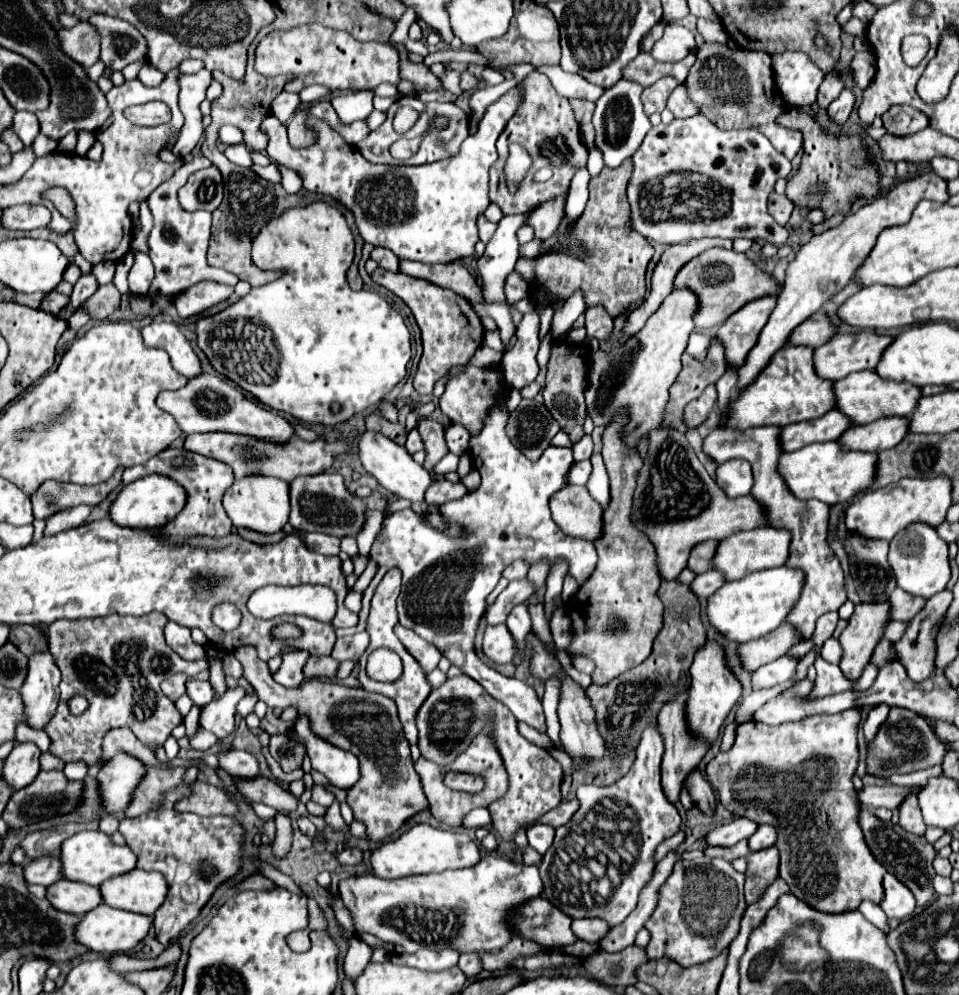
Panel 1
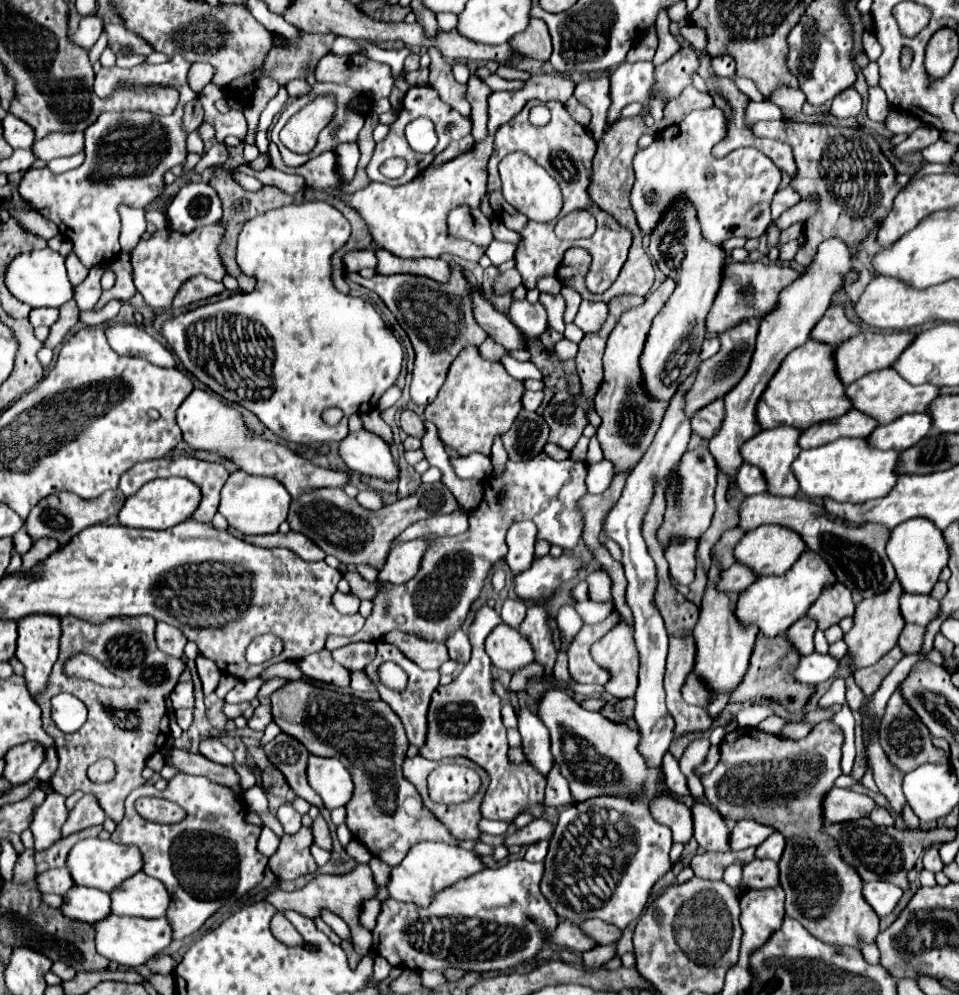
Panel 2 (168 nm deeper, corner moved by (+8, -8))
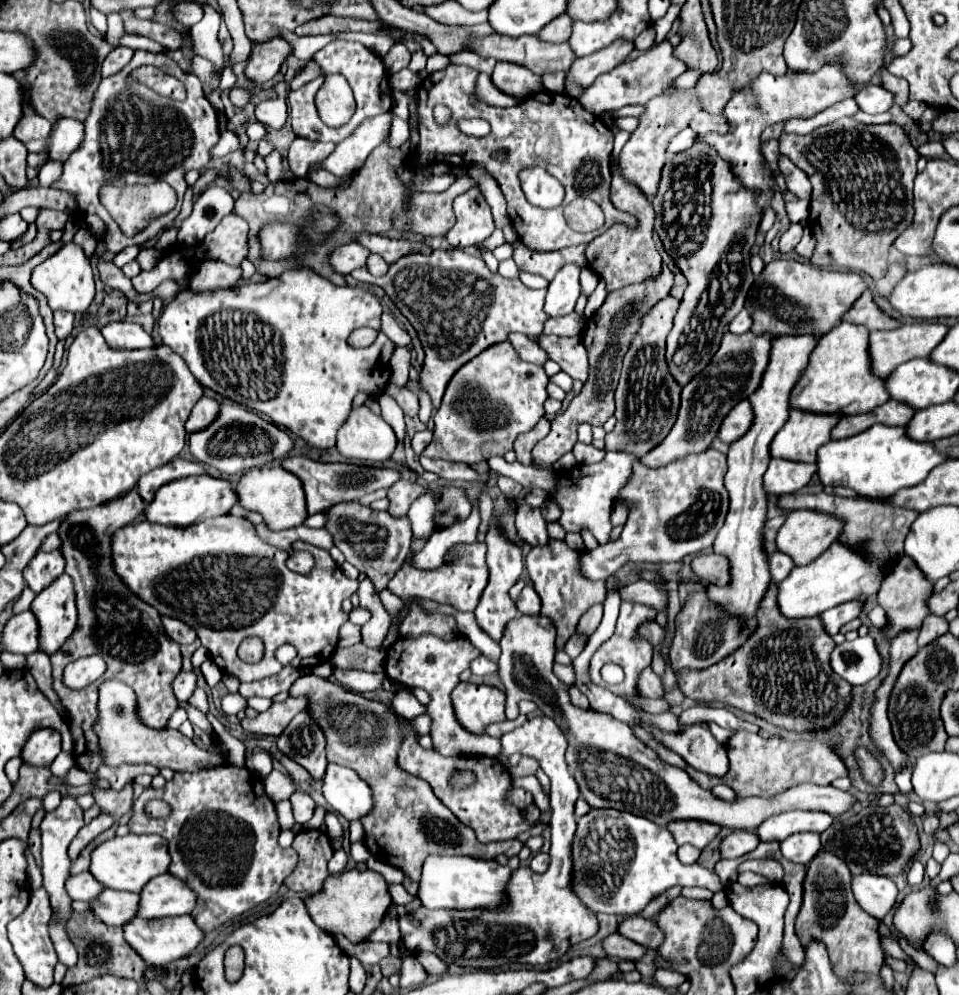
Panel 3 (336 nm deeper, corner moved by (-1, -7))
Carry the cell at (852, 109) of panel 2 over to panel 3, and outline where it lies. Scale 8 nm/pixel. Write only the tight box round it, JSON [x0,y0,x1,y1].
[855,83,895,115]

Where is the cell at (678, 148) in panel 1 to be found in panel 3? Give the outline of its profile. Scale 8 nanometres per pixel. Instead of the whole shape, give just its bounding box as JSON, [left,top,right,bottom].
[699,57,855,209]

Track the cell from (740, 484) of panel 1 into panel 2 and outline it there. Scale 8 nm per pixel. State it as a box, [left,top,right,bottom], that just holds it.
[734,464,766,496]

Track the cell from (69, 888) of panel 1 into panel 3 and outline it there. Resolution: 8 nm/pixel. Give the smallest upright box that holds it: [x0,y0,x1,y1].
[91,889,139,927]

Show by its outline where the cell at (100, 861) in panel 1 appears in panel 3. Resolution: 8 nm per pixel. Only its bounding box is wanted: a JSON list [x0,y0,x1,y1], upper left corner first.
[91,835,171,893]

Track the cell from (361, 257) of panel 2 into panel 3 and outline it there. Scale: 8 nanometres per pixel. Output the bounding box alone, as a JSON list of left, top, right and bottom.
[329,243,369,275]

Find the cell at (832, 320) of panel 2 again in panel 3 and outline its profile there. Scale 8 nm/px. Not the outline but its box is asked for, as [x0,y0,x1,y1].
[843,289,901,331]

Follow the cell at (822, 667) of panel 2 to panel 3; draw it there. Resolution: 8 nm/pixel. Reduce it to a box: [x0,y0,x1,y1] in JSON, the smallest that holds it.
[831,637,883,685]

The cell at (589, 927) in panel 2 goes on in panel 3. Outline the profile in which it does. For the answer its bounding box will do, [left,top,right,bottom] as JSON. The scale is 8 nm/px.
[619,915,665,949]

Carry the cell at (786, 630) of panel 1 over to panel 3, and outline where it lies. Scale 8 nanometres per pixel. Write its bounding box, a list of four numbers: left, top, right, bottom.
[821,601,863,635]

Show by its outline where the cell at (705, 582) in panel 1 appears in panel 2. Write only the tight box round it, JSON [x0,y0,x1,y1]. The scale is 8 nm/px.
[716,564,758,592]

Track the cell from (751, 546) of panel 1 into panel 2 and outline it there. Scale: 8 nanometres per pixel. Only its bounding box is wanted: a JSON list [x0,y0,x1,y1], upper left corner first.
[734,526,806,578]

